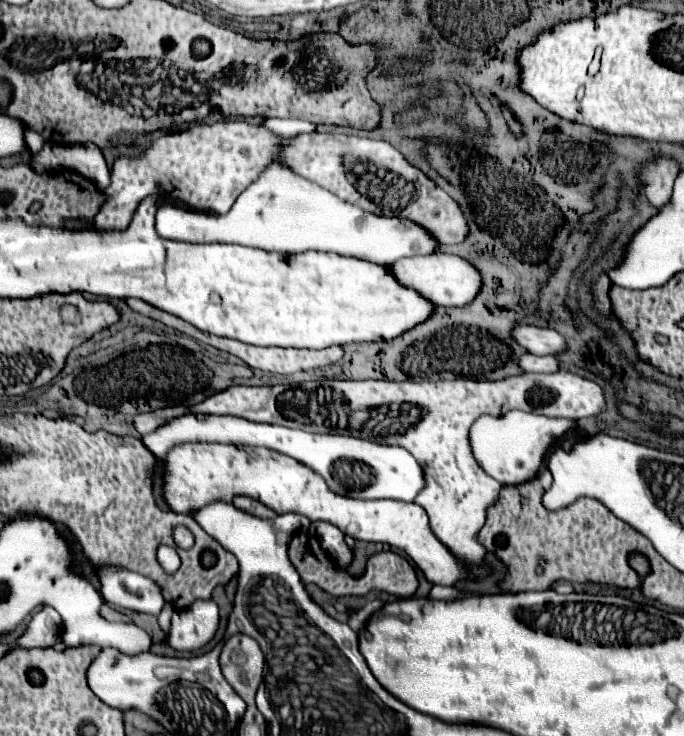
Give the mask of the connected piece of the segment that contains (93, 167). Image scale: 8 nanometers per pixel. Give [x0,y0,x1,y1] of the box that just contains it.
[35,144,109,188]

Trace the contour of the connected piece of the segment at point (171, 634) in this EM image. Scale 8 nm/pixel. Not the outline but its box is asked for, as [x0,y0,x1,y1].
[165,600,219,652]

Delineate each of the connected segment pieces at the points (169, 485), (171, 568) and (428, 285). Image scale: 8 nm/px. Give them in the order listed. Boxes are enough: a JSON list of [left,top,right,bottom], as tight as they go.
[[163,444,487,586],[156,545,181,574],[389,254,481,306]]

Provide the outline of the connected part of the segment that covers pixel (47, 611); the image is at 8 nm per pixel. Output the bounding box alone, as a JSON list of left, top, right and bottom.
[17,606,61,650]

